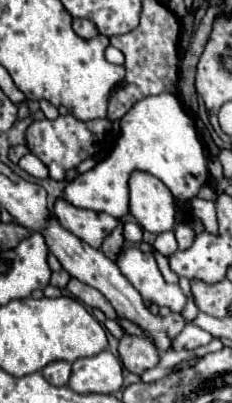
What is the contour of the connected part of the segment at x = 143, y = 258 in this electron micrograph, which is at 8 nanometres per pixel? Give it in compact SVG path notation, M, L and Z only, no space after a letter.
M125 249L119 253L117 265L127 281L141 293L145 303L157 303L159 307L165 305L171 311L181 311L187 303L187 295L181 291L179 285L169 285L151 253L143 253L139 249Z

